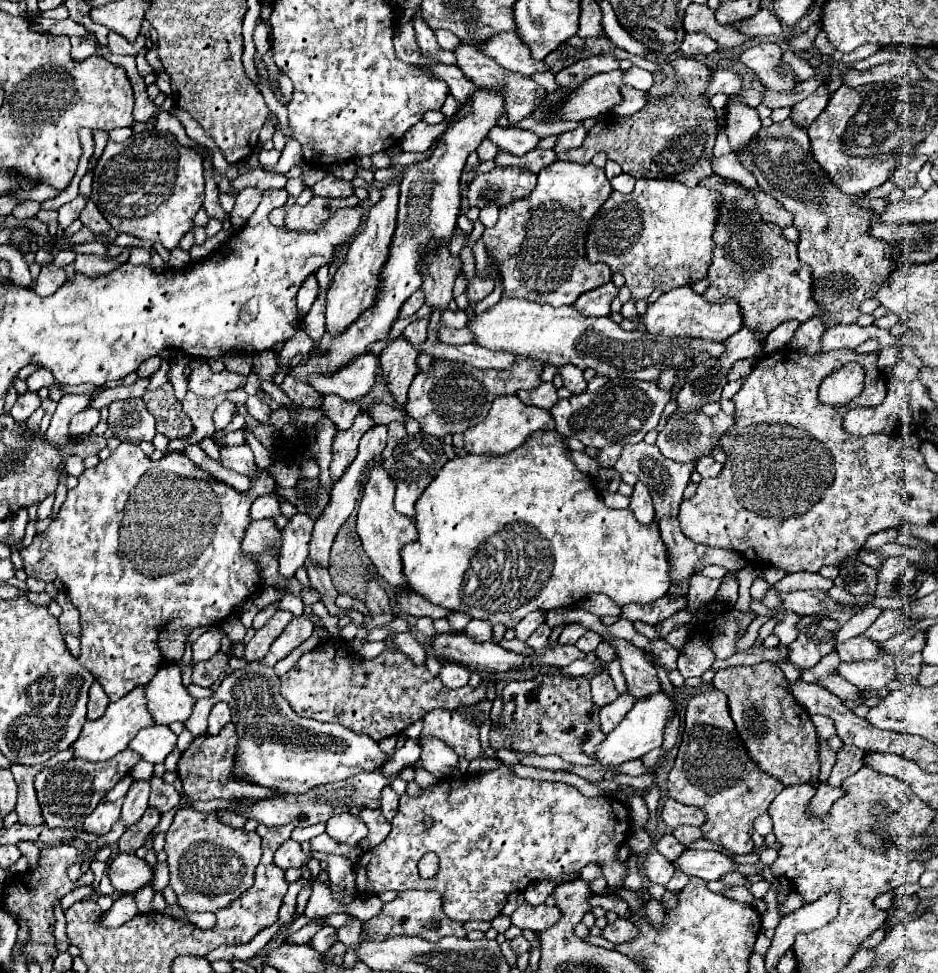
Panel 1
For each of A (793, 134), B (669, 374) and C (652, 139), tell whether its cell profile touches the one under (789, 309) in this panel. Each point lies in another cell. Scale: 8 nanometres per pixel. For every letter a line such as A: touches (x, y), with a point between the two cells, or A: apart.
A: touches (812, 281)
B: apart
C: touches (704, 177)

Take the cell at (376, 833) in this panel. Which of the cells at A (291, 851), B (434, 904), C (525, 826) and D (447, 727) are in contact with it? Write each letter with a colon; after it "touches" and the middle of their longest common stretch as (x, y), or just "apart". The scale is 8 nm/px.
A: apart
B: apart
C: touches (383, 840)
D: apart

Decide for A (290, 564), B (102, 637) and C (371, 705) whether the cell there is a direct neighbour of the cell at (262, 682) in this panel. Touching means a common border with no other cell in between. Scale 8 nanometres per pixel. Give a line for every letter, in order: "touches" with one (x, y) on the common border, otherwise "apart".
A: apart
B: apart
C: touches (319, 720)

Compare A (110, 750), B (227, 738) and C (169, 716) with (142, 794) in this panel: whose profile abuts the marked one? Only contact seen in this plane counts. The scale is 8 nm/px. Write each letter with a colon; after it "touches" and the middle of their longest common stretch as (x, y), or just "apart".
A: apart
B: apart
C: apart

